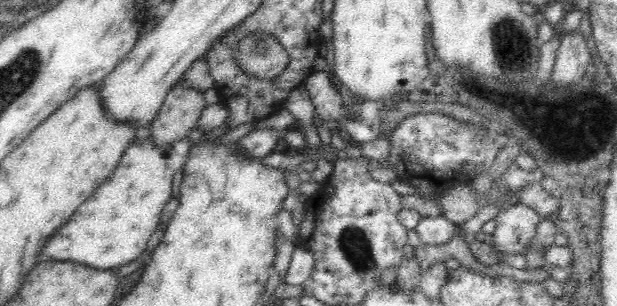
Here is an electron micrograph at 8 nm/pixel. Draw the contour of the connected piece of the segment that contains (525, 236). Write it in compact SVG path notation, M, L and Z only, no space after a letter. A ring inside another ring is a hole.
M514 203L501 209L496 215L493 246L501 255L525 253L526 245L536 233L542 216L528 205Z

